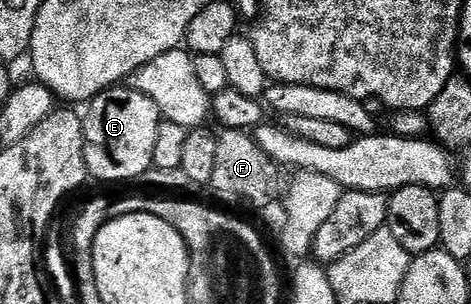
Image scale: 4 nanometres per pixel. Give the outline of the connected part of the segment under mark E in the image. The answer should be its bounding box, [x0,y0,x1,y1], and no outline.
[83,85,161,183]

